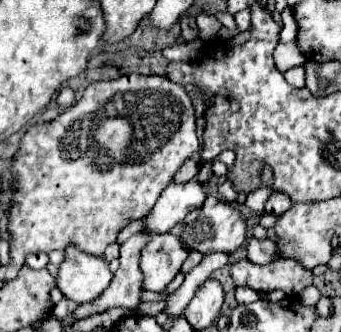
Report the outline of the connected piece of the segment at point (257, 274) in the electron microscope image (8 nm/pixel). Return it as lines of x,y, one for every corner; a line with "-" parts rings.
281,258
265,266
241,260
231,266
231,278
235,284
259,292
283,290
285,294
299,294
313,282
313,270
291,258

